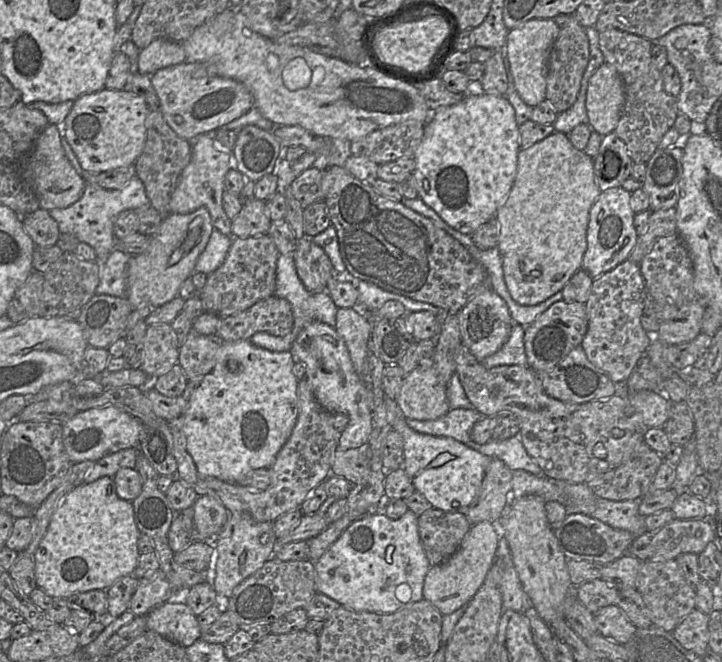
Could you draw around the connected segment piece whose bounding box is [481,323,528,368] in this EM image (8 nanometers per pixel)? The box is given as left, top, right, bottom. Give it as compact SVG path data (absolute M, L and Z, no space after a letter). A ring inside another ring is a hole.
M514 323L506 343L493 355L485 358L481 363L486 368L502 365L528 366L524 345L525 327Z

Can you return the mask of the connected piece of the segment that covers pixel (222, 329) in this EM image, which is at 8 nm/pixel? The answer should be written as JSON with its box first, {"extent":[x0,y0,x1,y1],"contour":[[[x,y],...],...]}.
{"extent":[215,295,293,342],"contour":[[[272,295],[244,311],[220,318],[215,334],[227,342],[248,340],[258,332],[284,337],[292,331],[293,326],[290,303]]]}

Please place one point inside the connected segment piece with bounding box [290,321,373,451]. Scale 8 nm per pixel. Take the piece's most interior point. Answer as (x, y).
(335, 384)

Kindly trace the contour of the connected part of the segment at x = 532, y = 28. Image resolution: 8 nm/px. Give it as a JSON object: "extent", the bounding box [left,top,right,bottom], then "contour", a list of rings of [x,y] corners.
{"extent":[500,19,560,107],"contour":[[[532,19],[519,27],[509,30],[506,43],[500,50],[503,57],[507,57],[514,86],[521,99],[529,106],[535,107],[546,99],[548,59],[553,43],[560,32],[559,26],[552,19]]]}

